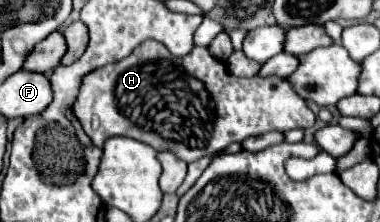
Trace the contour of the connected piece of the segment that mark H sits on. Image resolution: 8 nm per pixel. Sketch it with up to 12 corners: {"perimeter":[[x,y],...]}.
{"perimeter":[[157,40],[87,74],[97,148],[185,162],[315,124],[287,78],[239,78]]}

